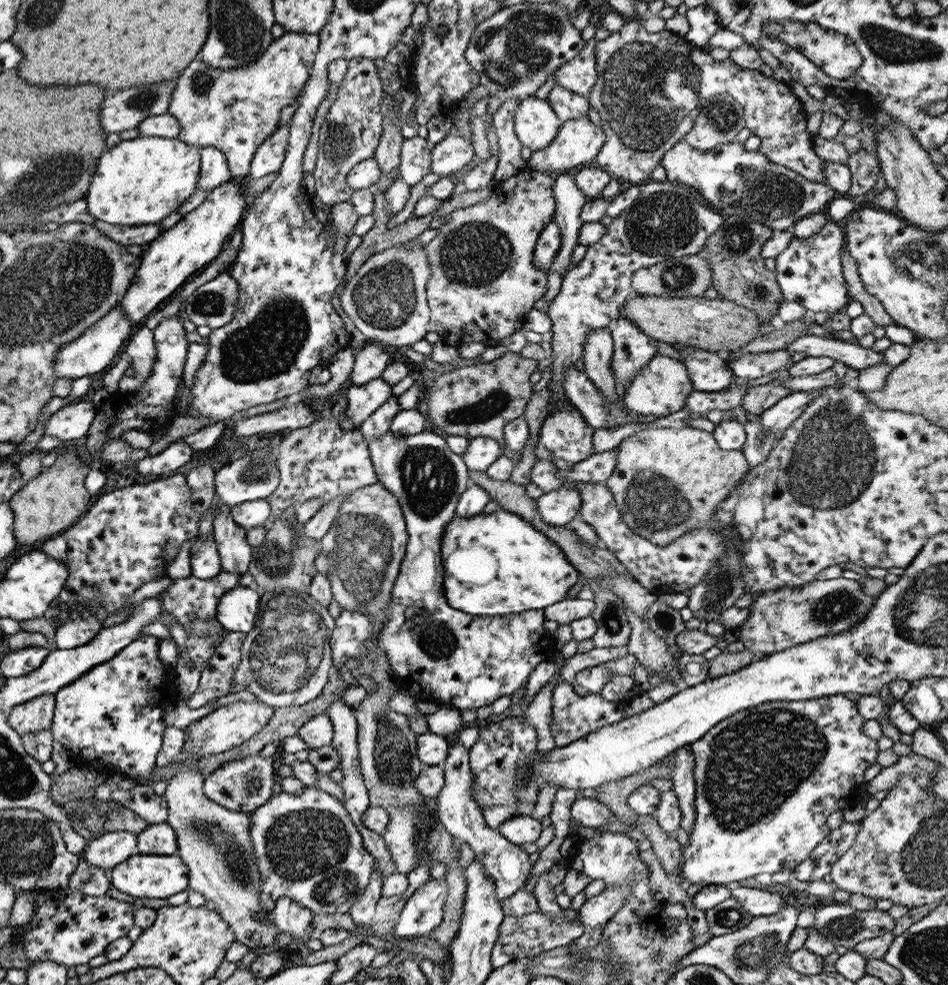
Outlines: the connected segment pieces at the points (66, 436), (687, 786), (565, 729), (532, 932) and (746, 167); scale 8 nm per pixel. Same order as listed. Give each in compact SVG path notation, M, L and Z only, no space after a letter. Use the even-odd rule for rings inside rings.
M78 400L55 412L46 422L44 434L59 440L75 440L86 435L93 418L95 407L91 400Z
M687 746L679 748L675 752L675 765L673 765L669 779L679 805L681 815L679 826L687 833L695 818L693 770L695 770L695 759L693 759L691 751Z
M563 684L552 692L552 720L550 731L558 748L583 738L586 734L624 719L623 705L603 700L598 694L579 696L569 684Z
M570 910L567 911L572 914L568 920L564 920L562 916L560 920L552 920L548 914L540 911L521 916L504 916L499 923L498 935L490 952L491 966L499 968L515 960L534 957L579 938L584 933L583 927L578 923L576 915Z
M677 142L664 154L660 165L668 181L692 186L722 216L741 216L763 224L771 231L789 230L797 221L825 213L831 193L797 173L769 162L758 151L747 152L741 143L725 143L699 152L687 142Z

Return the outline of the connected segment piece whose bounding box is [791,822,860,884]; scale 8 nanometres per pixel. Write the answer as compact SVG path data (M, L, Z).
M842 822L830 830L809 856L791 870L791 876L807 884L829 874L831 865L853 844L859 827L859 822Z

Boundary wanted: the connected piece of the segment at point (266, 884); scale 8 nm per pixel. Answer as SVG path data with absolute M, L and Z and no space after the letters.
M309 786L297 795L281 791L249 813L249 816L249 836L260 874L259 900L263 910L270 912L275 900L285 896L312 913L343 914L361 897L374 871L373 859L363 848L361 835L341 801L320 791L316 786Z

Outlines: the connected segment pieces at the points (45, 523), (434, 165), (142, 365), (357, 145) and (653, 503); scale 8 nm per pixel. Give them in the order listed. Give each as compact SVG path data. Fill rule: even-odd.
M65 447L52 466L41 470L35 478L28 480L10 496L8 508L12 512L12 531L20 547L24 550L31 549L33 544L44 542L45 538L70 527L86 512L91 502L91 495L83 487L87 470L87 464L82 464L75 452Z
M452 130L451 133L443 136L441 142L437 142L435 148L431 150L429 172L439 178L455 174L473 158L472 148L473 145L467 139L458 136L458 133Z
M140 325L136 327L127 339L125 354L131 358L131 367L135 370L135 377L123 376L118 382L120 395L133 392L140 387L148 374L151 374L151 365L155 360L154 338L152 330Z
M352 58L346 61L346 73L317 132L317 154L311 176L315 179L313 195L321 204L335 205L351 199L354 191L347 186L347 174L359 162L373 158L383 132L380 114L382 95L382 84L373 60Z
M687 426L643 429L621 439L616 449L614 467L603 484L612 494L613 502L627 528L633 534L659 546L665 546L682 534L710 523L715 507L726 499L728 492L748 469L740 450L723 450L717 446L711 433Z

